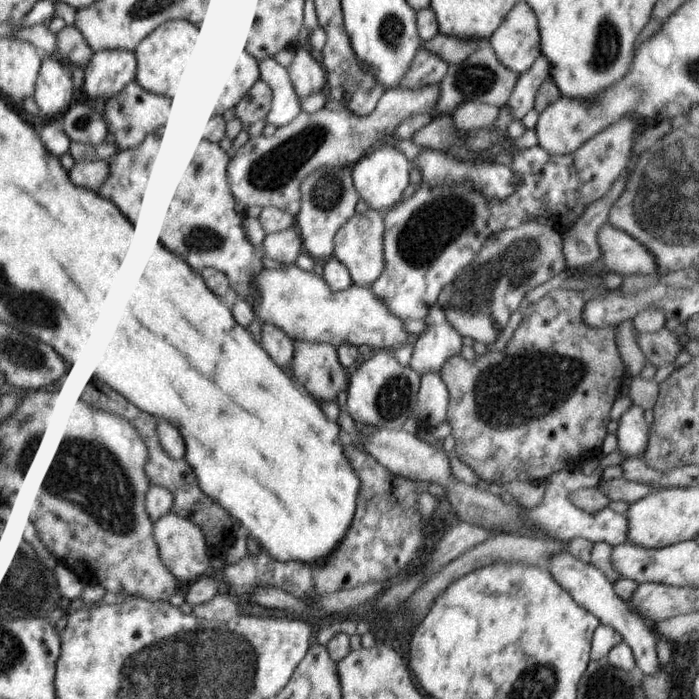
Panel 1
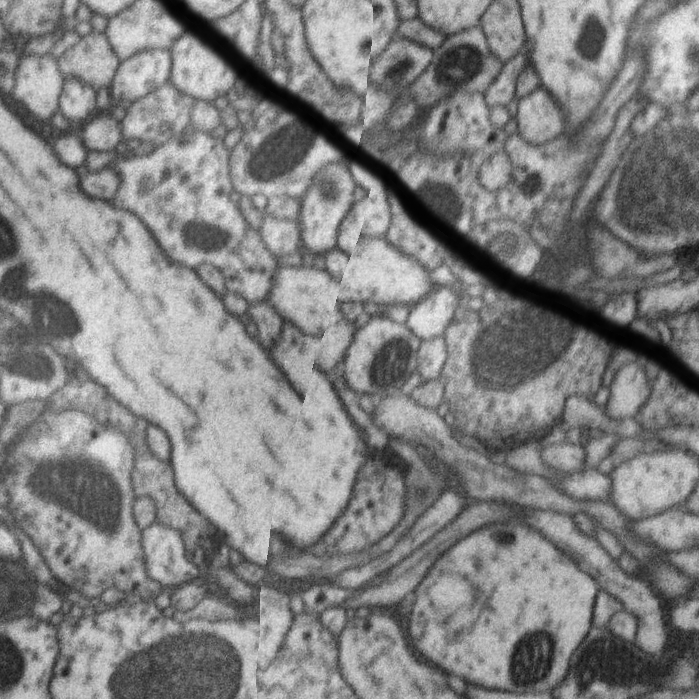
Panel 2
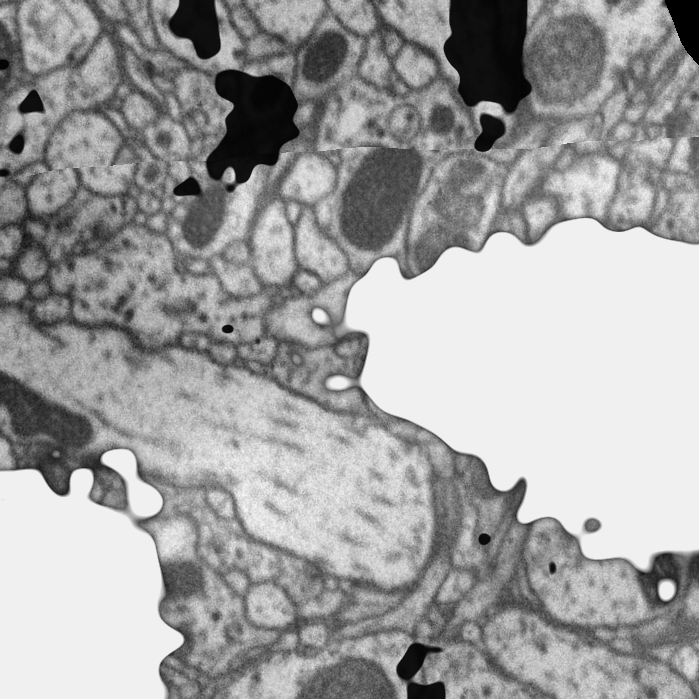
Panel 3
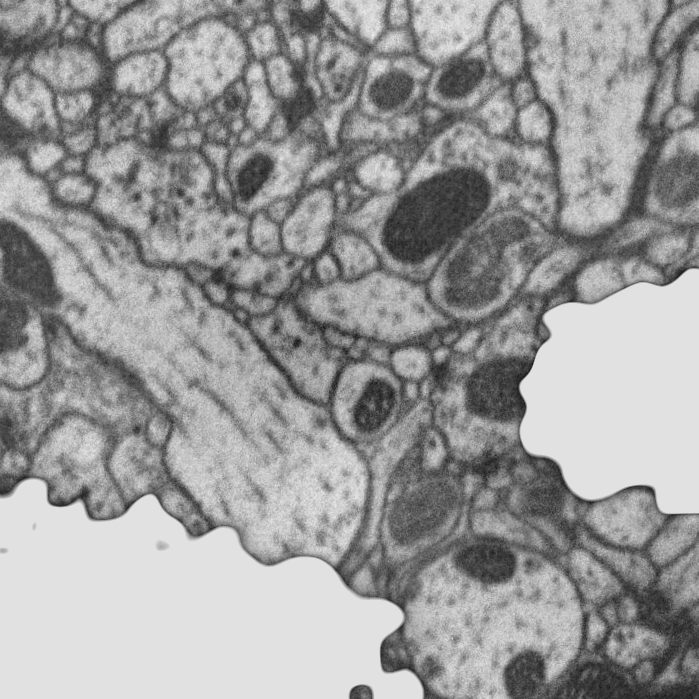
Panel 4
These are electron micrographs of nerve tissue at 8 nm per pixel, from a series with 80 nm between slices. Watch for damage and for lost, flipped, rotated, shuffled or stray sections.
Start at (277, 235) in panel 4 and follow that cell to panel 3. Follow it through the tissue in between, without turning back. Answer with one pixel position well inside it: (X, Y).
(242, 280)

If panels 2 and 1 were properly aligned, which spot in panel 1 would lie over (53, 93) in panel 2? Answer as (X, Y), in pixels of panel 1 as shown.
(31, 84)

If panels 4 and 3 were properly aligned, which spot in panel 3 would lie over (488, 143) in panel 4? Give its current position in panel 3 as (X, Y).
(377, 105)

